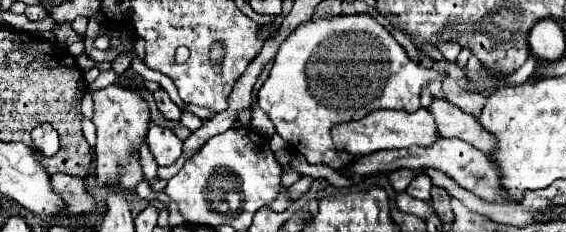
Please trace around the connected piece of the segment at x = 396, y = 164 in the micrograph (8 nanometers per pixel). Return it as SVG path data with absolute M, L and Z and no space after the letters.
M440 138L430 148L414 148L414 146L410 146L410 148L404 148L404 150L380 150L380 152L368 154L368 156L358 156L350 164L350 170L352 170L352 174L358 174L358 176L370 176L370 174L376 174L376 172L392 172L392 170L400 170L400 168L420 170L420 168L428 168L428 166L446 172L462 188L474 192L476 196L480 196L486 202L508 202L506 194L502 192L496 166L490 162L490 158L484 152L476 150L474 146L470 146L470 144L462 142L462 140L456 140L456 138L452 138L452 140Z

